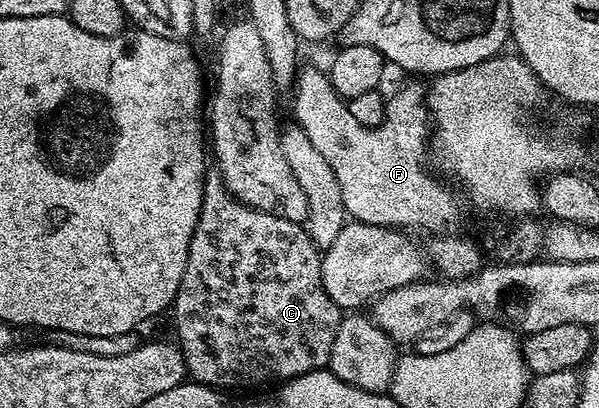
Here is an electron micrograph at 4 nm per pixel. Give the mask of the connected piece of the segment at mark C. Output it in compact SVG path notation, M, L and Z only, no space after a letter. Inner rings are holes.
M205 172L200 218L190 239L182 283L170 306L170 313L176 316L175 340L184 356L188 377L198 385L233 391L252 389L267 381L283 383L325 368L334 335L338 335L342 310L323 286L321 254L301 222L251 209L232 195L219 172Z

